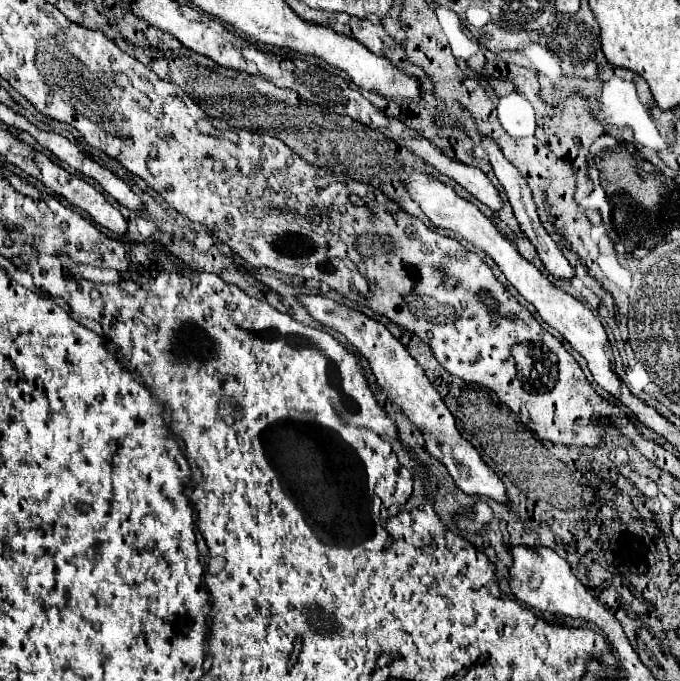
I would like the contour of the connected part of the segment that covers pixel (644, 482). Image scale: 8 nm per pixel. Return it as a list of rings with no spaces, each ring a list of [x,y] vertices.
[[[639,476],[635,478],[635,486],[639,488],[639,492],[645,496],[645,498],[655,498],[657,496],[657,484],[647,478],[647,476]]]

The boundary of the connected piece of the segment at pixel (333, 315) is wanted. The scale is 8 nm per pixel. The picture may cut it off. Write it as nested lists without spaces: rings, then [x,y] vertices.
[[[301,294],[301,296],[297,296],[297,302],[311,314],[313,320],[343,334],[347,338],[347,342],[355,348],[355,352],[369,362],[377,386],[387,394],[389,402],[397,404],[401,408],[401,412],[413,422],[413,426],[423,434],[427,452],[431,456],[435,456],[449,470],[451,478],[463,492],[489,496],[497,502],[509,502],[509,498],[505,494],[505,486],[501,484],[497,474],[493,470],[489,470],[487,464],[481,460],[479,452],[467,440],[461,438],[461,434],[455,426],[455,418],[451,416],[449,408],[441,400],[439,392],[427,380],[423,368],[411,358],[411,354],[405,350],[405,346],[381,322],[377,322],[353,308],[341,306],[327,296]]]

